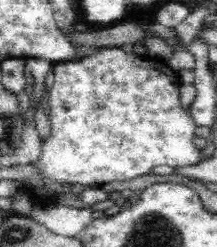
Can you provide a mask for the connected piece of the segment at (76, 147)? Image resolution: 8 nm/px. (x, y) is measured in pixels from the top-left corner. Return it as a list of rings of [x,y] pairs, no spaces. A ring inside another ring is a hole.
[[[94,46],[94,50],[90,54],[86,54],[85,57],[80,57],[76,60],[67,60],[63,62],[54,63],[51,70],[54,72],[54,84],[50,88],[50,92],[46,93],[45,107],[48,113],[48,120],[50,121],[50,132],[42,138],[41,151],[37,156],[37,159],[30,161],[30,166],[34,168],[34,174],[32,176],[24,176],[20,178],[18,182],[22,184],[22,193],[27,196],[31,201],[36,201],[37,204],[41,203],[56,203],[56,200],[66,198],[74,198],[74,200],[80,199],[80,194],[74,195],[72,192],[72,186],[92,186],[101,187],[104,184],[110,184],[114,180],[132,180],[132,178],[138,178],[138,176],[144,176],[144,174],[150,174],[152,168],[156,166],[168,165],[172,168],[178,168],[178,166],[190,166],[191,164],[197,164],[200,162],[200,150],[194,145],[194,129],[197,127],[192,117],[188,116],[179,107],[179,86],[181,84],[180,79],[177,77],[177,71],[174,71],[167,62],[162,62],[156,58],[150,58],[148,56],[138,56],[132,53],[126,53],[120,47],[102,47]]]

